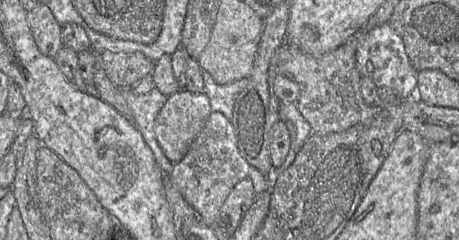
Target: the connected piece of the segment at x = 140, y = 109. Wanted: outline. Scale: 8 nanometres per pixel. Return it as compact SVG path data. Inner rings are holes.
M119 87L119 89L131 110L133 124L151 149L158 166L165 174L169 175L174 164L164 155L154 131L155 119L168 97L160 93L156 87L146 94L136 94L132 87Z

